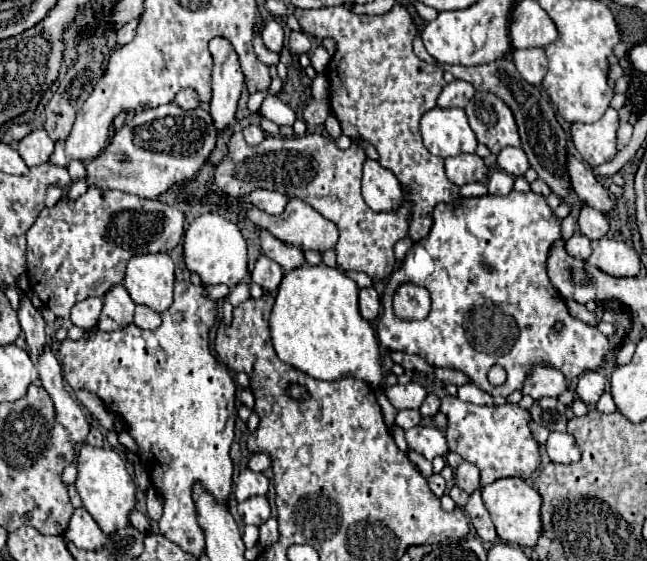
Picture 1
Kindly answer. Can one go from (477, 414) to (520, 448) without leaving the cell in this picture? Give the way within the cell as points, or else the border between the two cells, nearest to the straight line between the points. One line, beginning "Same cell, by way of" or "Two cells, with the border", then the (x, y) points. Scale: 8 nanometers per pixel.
Same cell, by way of (500, 431)

